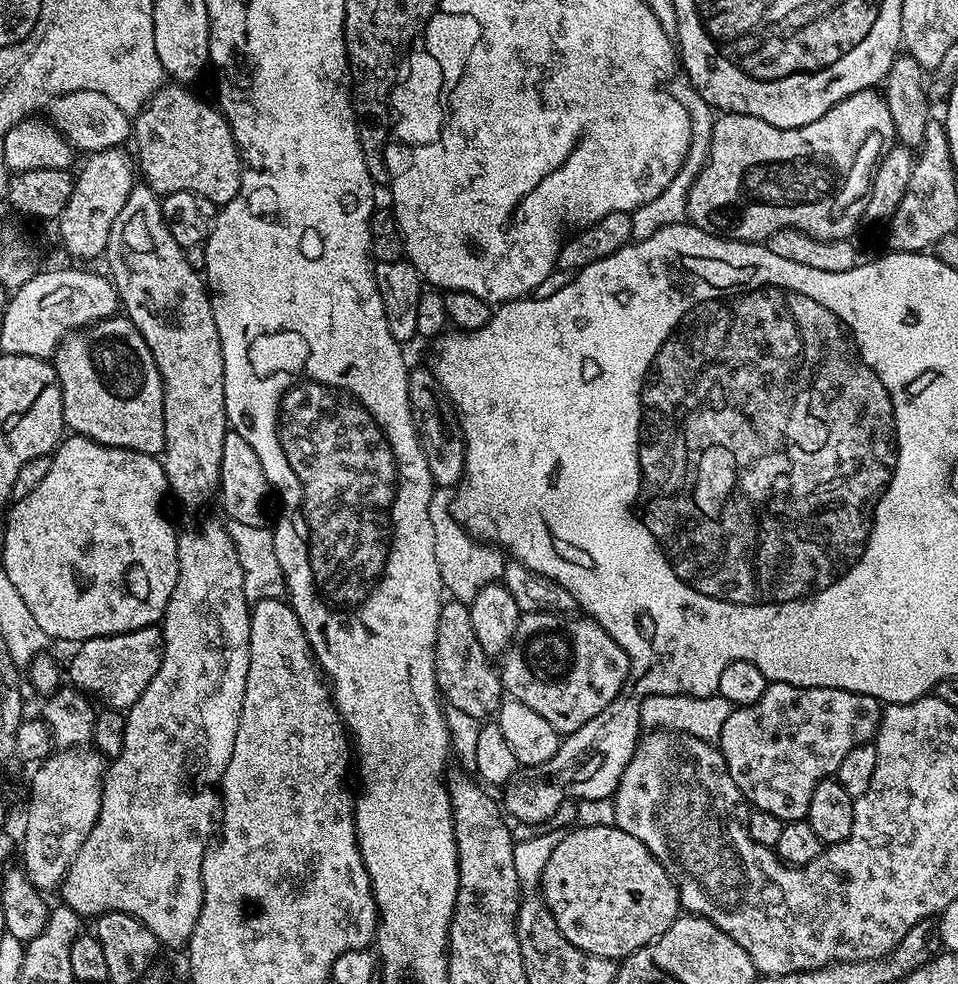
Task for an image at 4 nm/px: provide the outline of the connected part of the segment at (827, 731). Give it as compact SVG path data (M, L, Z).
M769 683L766 694L745 708L733 707L718 741L730 778L753 809L774 814L782 821L802 820L808 815L810 798L821 780L835 777L842 758L854 746L869 743L880 728L882 705L866 694L837 688L799 688L793 684Z

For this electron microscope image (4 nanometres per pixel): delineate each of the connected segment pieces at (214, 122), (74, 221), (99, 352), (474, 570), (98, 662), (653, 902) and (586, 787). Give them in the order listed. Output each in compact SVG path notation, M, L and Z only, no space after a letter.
M179 82L165 83L148 101L134 120L134 143L138 158L138 172L143 183L157 194L170 192L193 192L210 198L213 204L223 206L228 204L238 194L240 189L240 174L242 171L242 153L236 147L232 137L232 127L219 107L207 104L200 96L192 93L191 87Z
M123 147L104 149L91 153L73 181L70 201L66 210L58 218L60 238L65 250L72 256L88 262L90 258L101 257L109 244L111 231L118 216L127 209L133 188L136 184L134 162L124 152Z
M99 320L91 328L82 328L67 336L54 353L54 367L62 390L64 423L75 435L96 440L107 448L129 448L154 457L163 453L164 383L150 354L150 346L146 346L131 320Z
M435 487L430 500L430 522L434 526L435 557L445 591L457 603L470 604L478 590L504 577L505 555L501 549L469 535L453 516L456 488Z
M152 625L142 630L130 631L124 635L99 636L96 639L83 641L77 648L70 664L71 683L82 692L104 702L112 710L127 710L145 692L146 686L153 680L154 674L161 666L163 652L163 631Z
M608 824L576 828L557 839L539 887L558 930L578 950L620 962L659 938L681 915L674 877L634 834Z
M631 677L619 692L618 698L610 702L605 710L590 718L585 726L580 726L578 730L563 737L559 750L550 761L525 769L524 776L519 775L505 787L504 800L502 796L505 811L524 824L540 824L550 819L564 800L576 798L586 802L600 802L606 798L611 799L616 793L630 758L636 753L642 736L641 704L648 696L647 692L638 691L637 682Z

